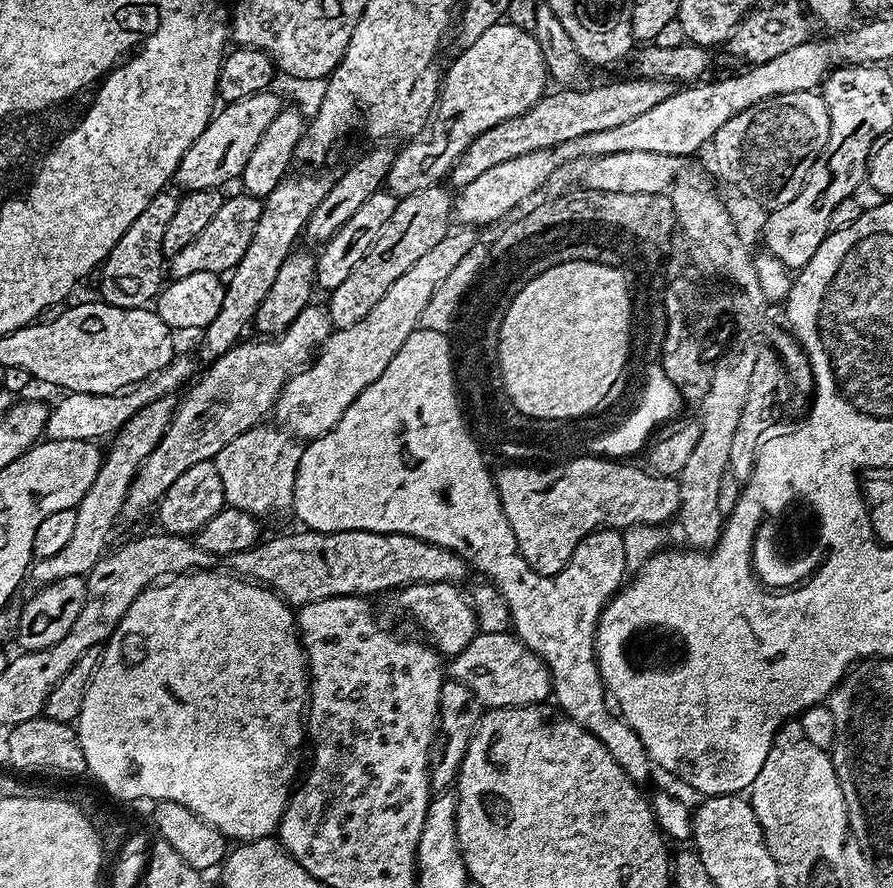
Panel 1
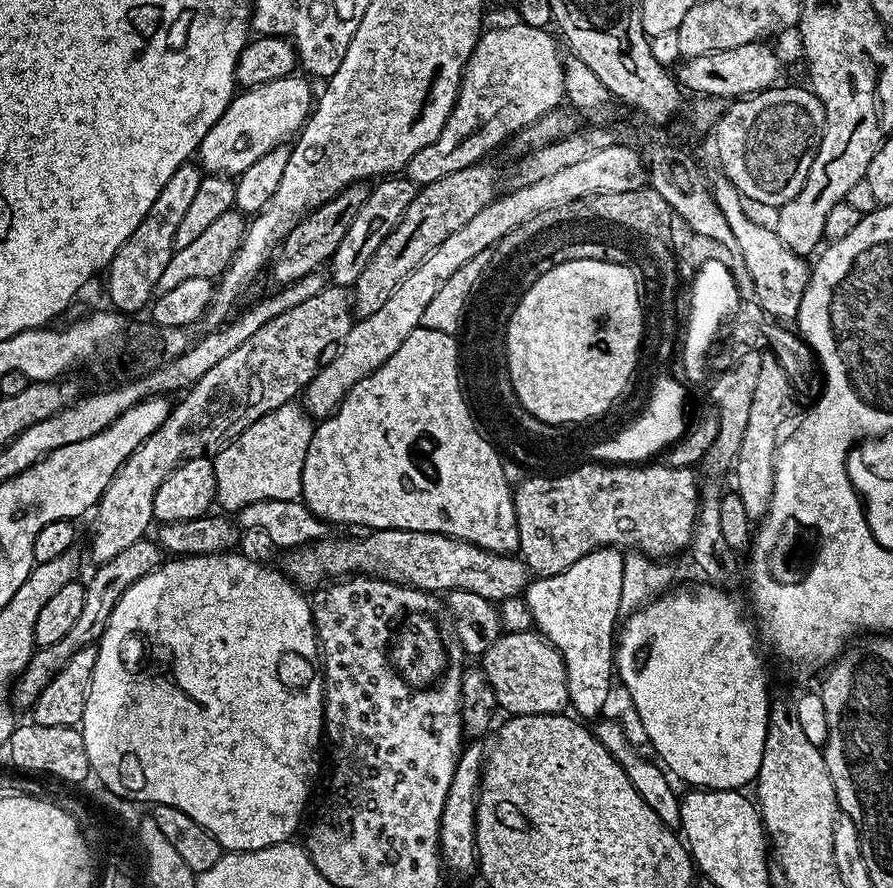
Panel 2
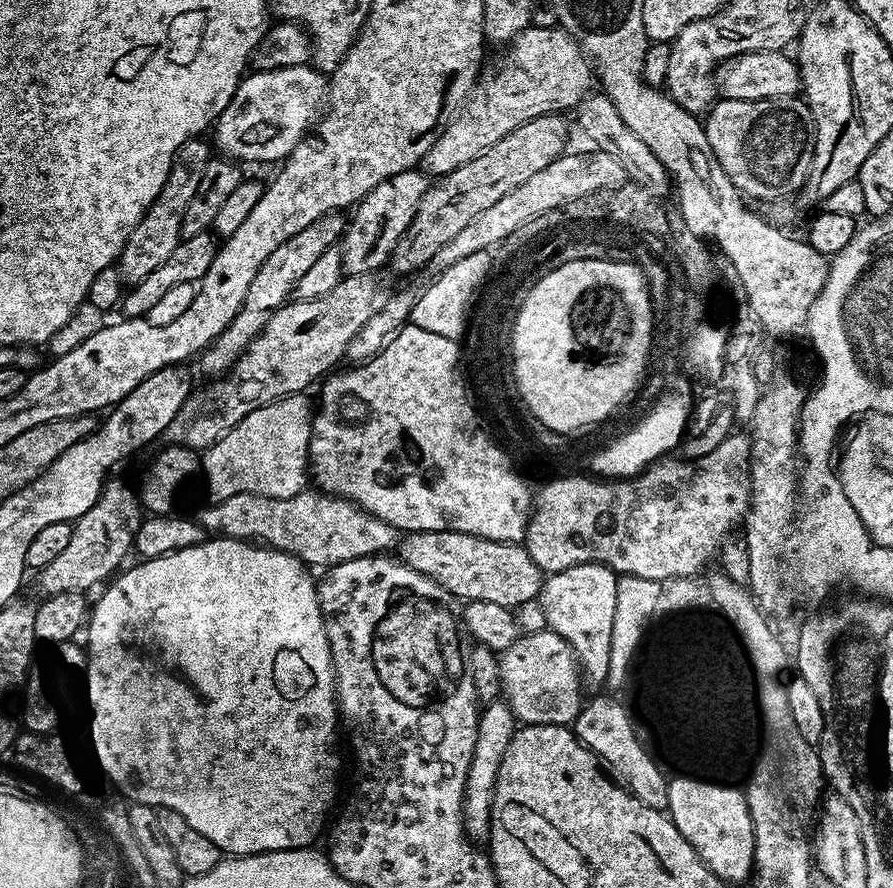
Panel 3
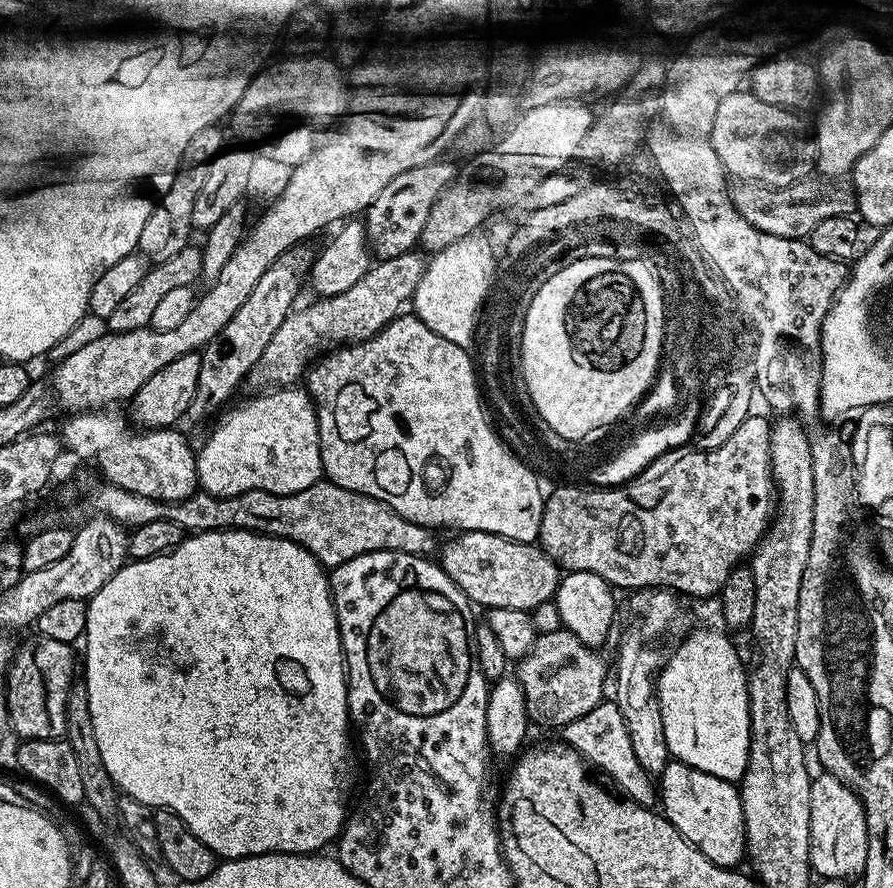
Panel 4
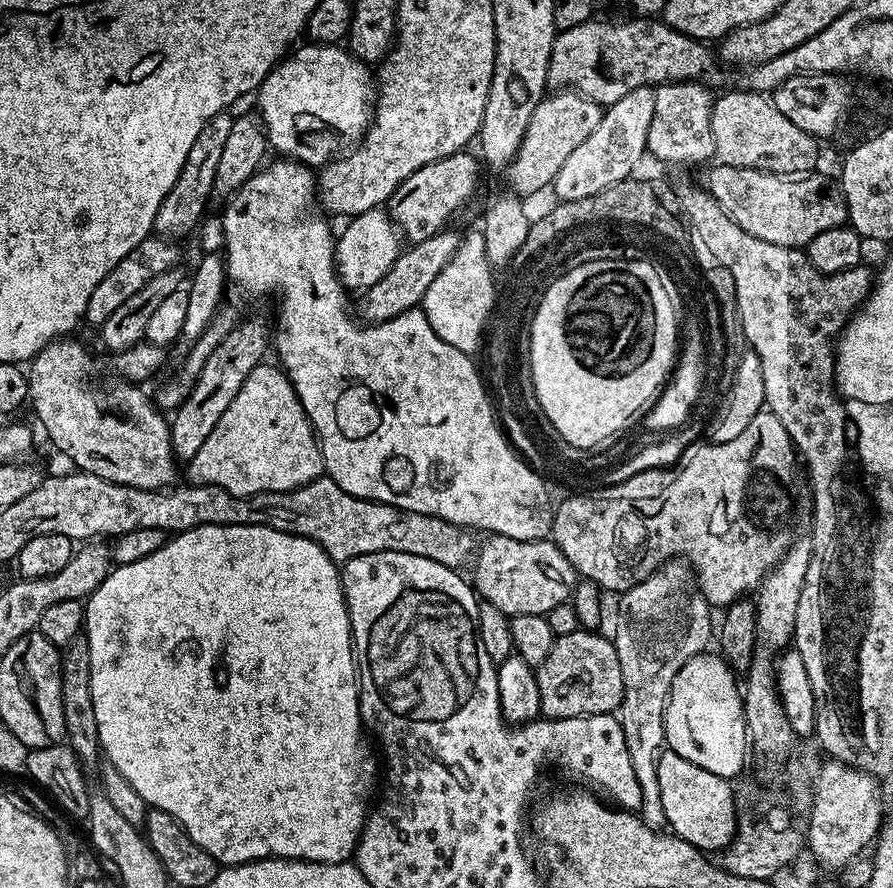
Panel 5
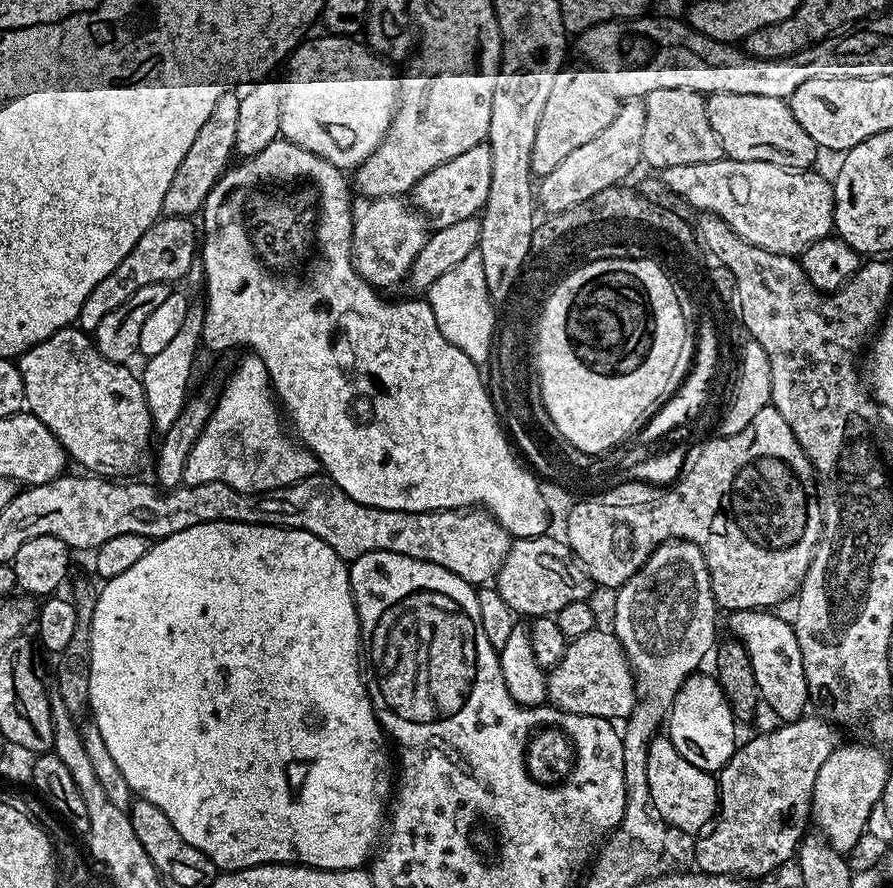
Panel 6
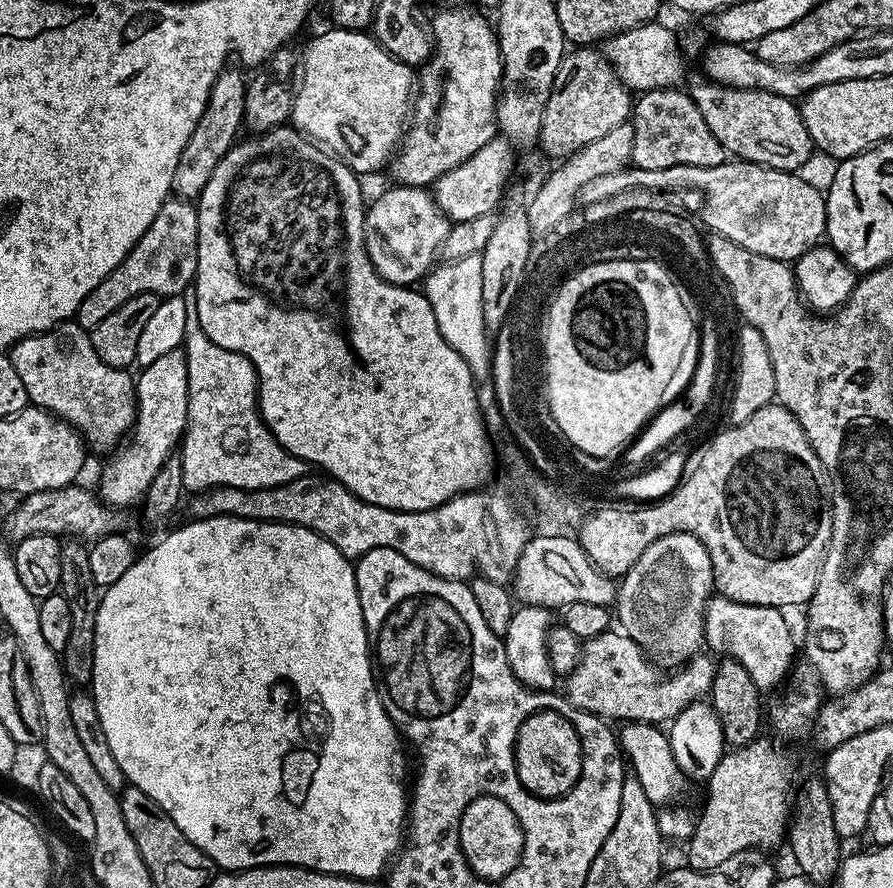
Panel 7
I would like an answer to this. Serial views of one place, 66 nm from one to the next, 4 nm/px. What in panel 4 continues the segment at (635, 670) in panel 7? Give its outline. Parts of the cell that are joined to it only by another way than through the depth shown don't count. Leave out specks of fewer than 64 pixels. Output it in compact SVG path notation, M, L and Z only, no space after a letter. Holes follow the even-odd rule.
M562 627L553 633L537 635L530 654L519 661L518 679L533 725L563 730L570 722L590 714L605 699L604 687L610 684L610 668L604 665L601 653L588 648L574 633Z

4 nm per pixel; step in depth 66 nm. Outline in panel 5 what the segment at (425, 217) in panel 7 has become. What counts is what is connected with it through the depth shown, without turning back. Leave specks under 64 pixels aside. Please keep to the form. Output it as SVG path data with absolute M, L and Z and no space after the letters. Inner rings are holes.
M383 209L364 211L347 221L348 226L339 233L336 242L336 272L347 291L367 291L390 270L402 251L403 237L391 217Z

